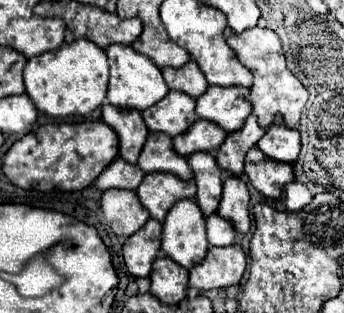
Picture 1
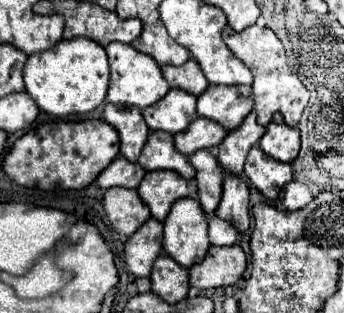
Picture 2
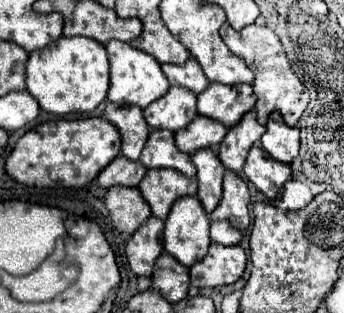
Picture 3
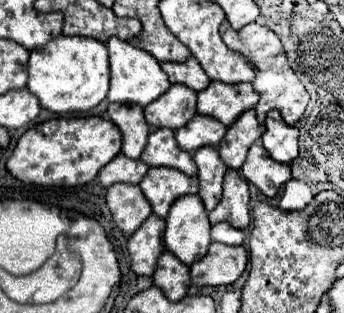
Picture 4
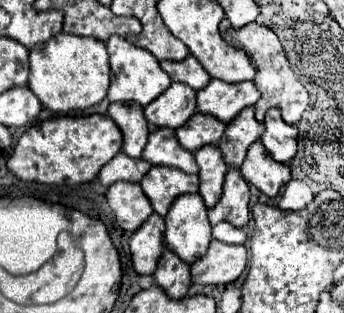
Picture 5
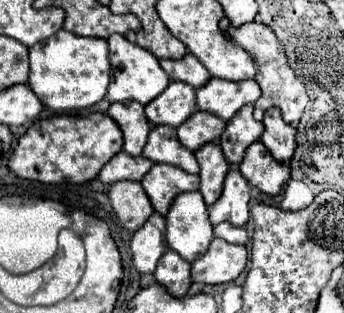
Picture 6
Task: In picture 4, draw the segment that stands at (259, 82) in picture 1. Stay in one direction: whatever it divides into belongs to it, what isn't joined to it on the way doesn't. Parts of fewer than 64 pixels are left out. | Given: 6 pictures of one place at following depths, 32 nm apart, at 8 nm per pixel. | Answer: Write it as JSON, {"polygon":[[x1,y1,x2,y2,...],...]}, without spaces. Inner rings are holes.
{"polygon":[[226,22,222,24,222,38,224,42,246,56,246,60,254,66,256,70,256,78,254,78,254,88,256,92,260,94,260,100,256,104,256,118,260,124,264,124,264,118,266,118,266,112,268,110,280,110,282,118,286,124,296,124,300,120,300,116,304,114,306,110,306,104,308,104,308,92,306,88,302,86,302,82,298,80,298,76,294,74,294,70,288,66,288,60,286,60,286,54,284,54,284,48,280,44,280,38,266,26,260,26,256,22,244,26,242,30,232,30]]}

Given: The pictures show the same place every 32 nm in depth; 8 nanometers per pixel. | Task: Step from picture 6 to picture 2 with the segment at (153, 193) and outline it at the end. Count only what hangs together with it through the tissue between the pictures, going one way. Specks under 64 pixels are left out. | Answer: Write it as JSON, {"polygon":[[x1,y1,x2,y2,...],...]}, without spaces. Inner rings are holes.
{"polygon":[[146,172,138,194,148,204,152,216,164,220,176,200,186,196,196,198,196,180,180,180,176,172]]}

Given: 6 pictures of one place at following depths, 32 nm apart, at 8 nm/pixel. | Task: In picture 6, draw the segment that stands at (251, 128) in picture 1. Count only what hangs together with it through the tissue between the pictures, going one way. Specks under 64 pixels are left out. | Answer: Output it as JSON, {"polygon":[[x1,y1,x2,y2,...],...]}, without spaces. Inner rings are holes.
{"polygon":[[246,104,232,120,228,122,226,130,220,136,220,146,224,150,224,156,230,164,240,164,246,148,256,142,264,132,264,124,254,120,252,116,252,104]]}

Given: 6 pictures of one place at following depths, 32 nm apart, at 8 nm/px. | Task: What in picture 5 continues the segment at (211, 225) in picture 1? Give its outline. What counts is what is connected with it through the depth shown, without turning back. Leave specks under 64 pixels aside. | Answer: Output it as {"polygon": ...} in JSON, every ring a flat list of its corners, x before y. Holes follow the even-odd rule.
{"polygon":[[220,222,220,224,216,224,212,228,212,238,222,240,226,244,244,244,248,236,246,236,244,228,236,228,236,226,228,224,228,222]]}

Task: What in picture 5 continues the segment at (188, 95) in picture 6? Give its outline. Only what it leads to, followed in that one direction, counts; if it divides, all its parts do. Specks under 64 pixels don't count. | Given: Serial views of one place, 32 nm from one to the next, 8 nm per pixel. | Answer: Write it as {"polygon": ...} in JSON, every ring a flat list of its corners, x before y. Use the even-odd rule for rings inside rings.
{"polygon":[[170,84,156,100,144,108,146,120,154,126,180,128,190,116,196,114,196,90,186,84]]}

